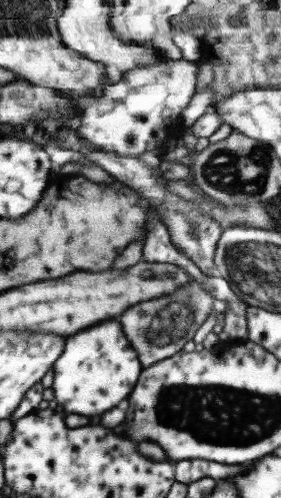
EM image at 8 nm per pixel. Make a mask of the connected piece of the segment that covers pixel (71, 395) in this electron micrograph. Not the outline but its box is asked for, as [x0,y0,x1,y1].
[53,321,143,417]

